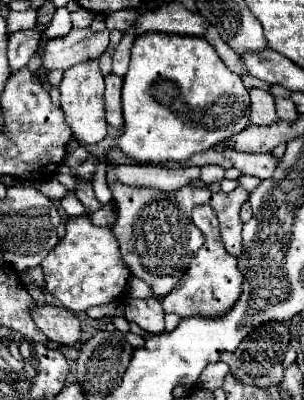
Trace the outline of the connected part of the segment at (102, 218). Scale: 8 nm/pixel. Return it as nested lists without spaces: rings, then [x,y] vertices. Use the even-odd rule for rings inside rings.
[[[105,204],[105,206],[101,206],[97,212],[93,212],[89,218],[91,218],[91,222],[93,222],[95,226],[113,226],[115,206],[113,206],[113,204]]]

